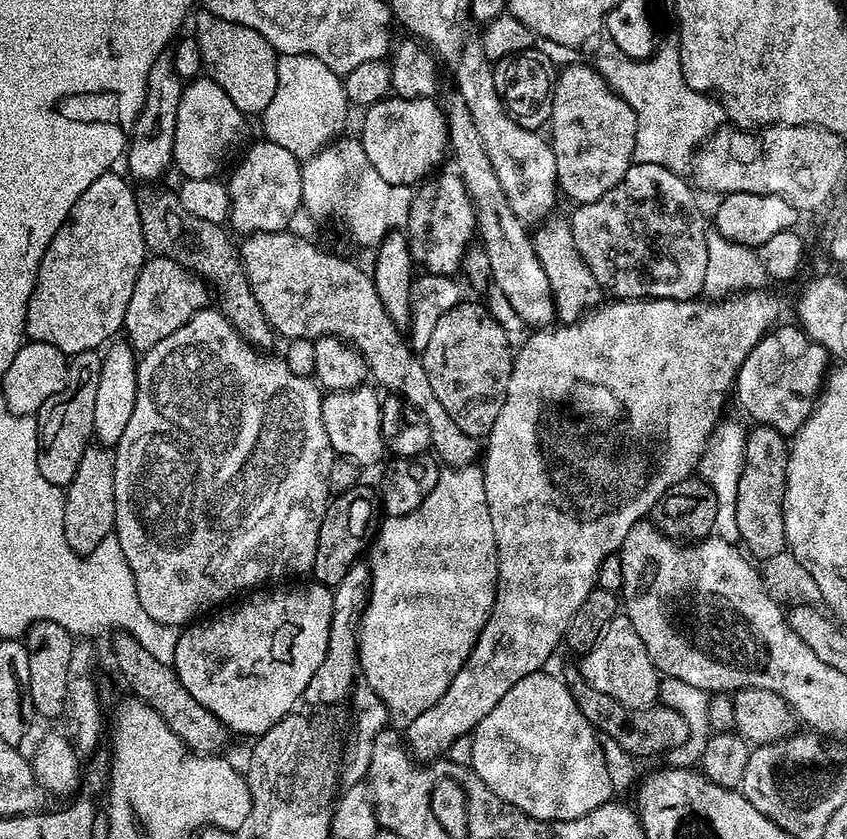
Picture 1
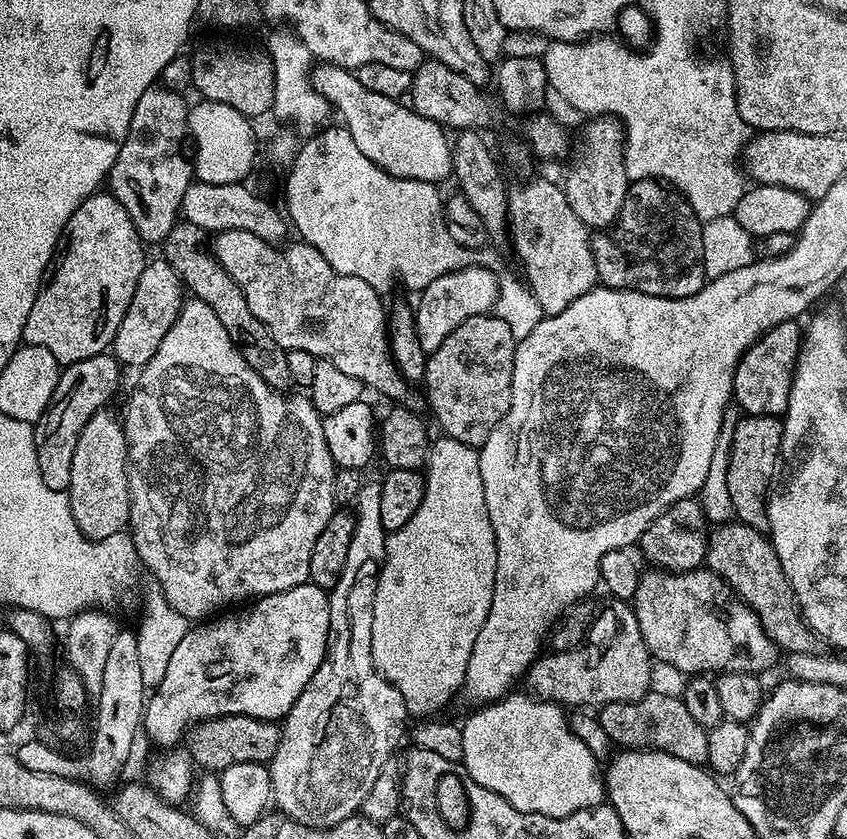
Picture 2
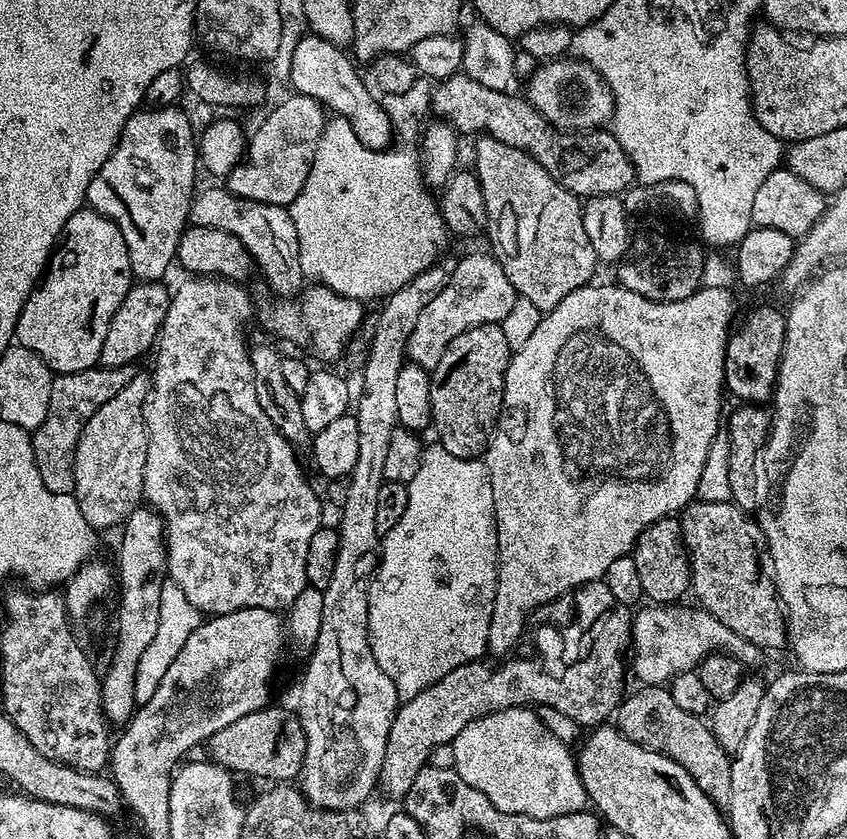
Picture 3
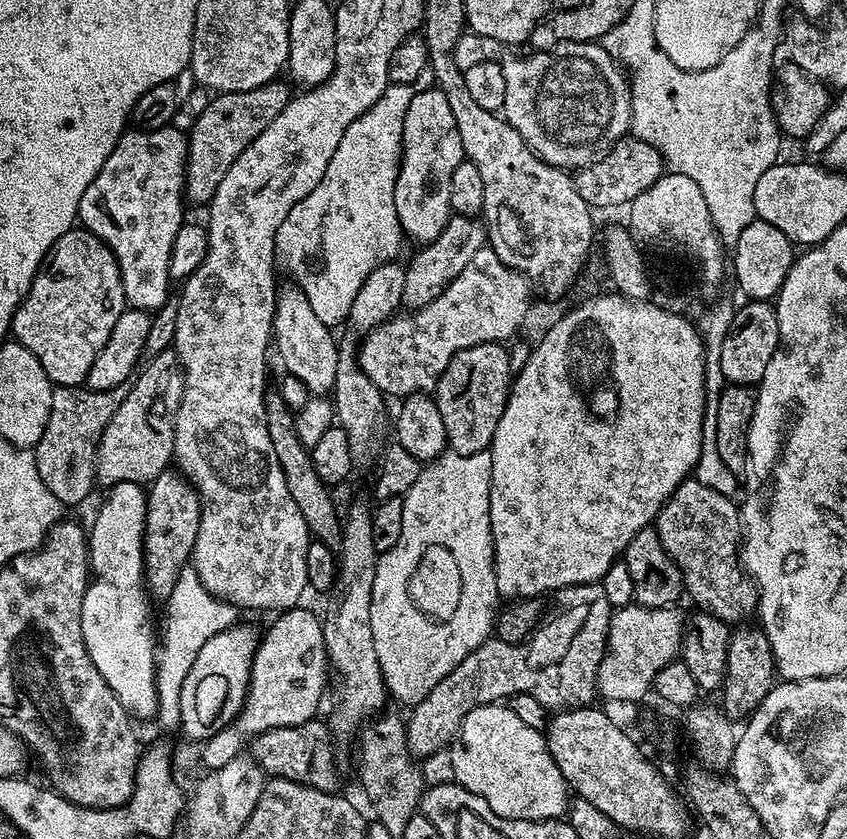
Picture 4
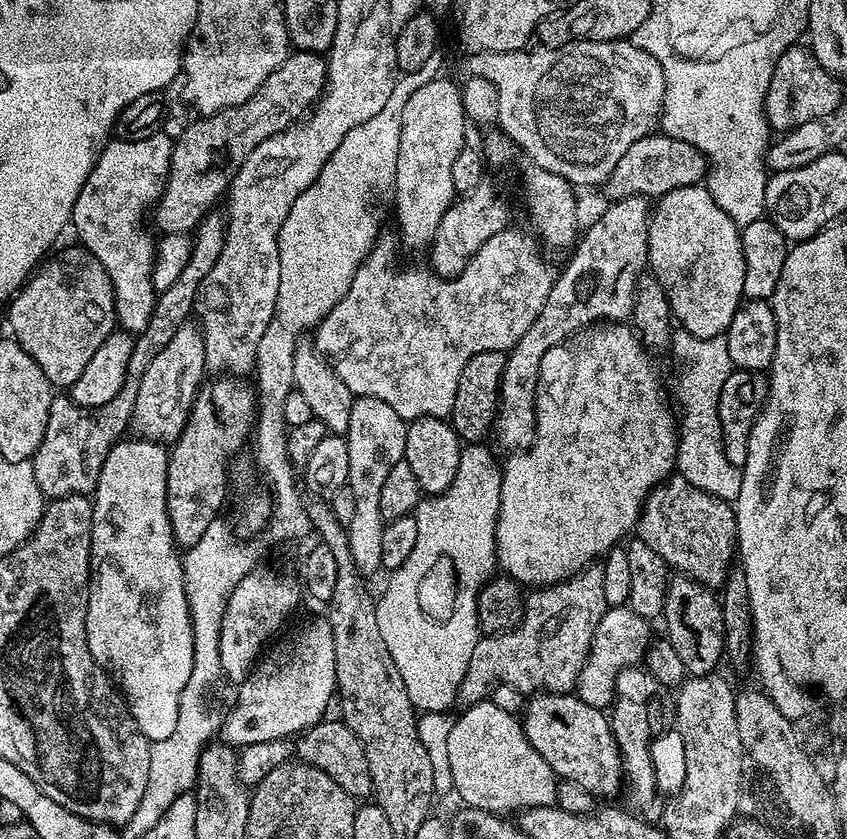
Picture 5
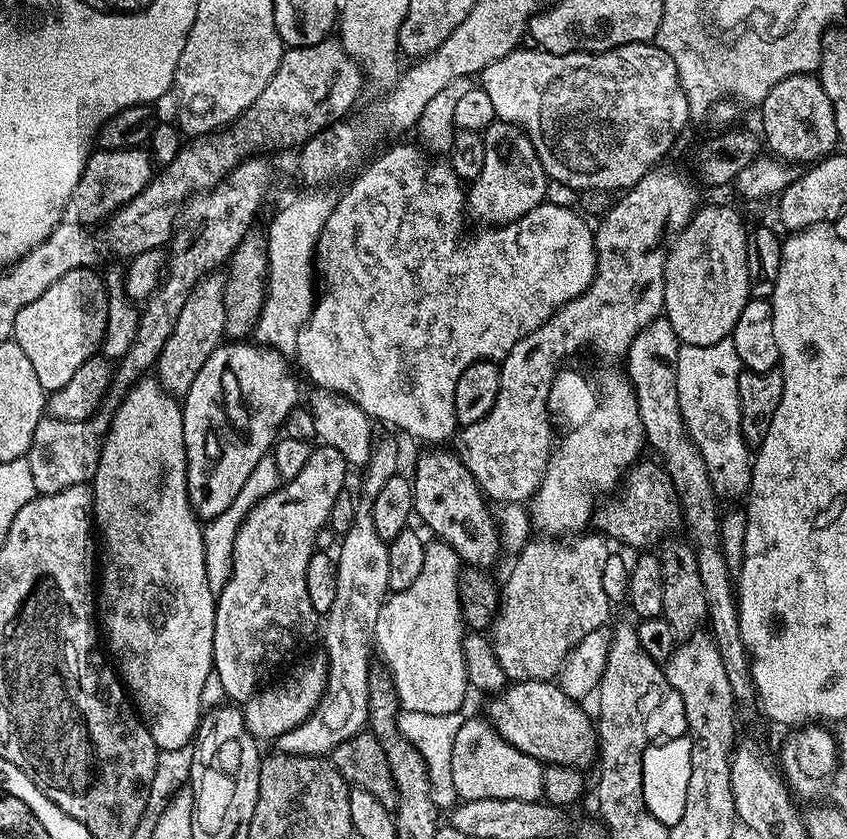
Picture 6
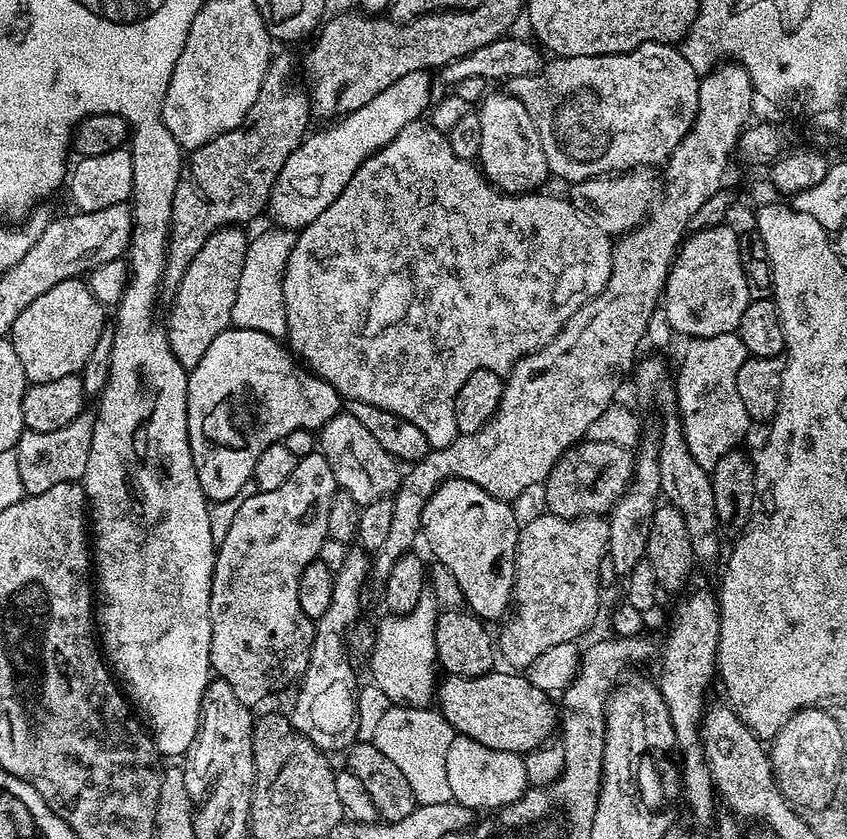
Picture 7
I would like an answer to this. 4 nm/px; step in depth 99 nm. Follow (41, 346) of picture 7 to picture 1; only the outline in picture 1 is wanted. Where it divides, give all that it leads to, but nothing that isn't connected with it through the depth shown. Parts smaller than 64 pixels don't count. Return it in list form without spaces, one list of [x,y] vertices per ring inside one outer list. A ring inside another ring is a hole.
[[[109,170],[90,182],[82,198],[74,202],[67,222],[60,227],[58,234],[54,234],[36,275],[24,323],[27,339],[46,342],[69,358],[103,349],[115,337],[112,335],[123,329],[126,306],[130,306],[134,282],[138,282],[138,274],[146,259],[137,193],[132,192],[133,185],[121,176],[116,170]]]

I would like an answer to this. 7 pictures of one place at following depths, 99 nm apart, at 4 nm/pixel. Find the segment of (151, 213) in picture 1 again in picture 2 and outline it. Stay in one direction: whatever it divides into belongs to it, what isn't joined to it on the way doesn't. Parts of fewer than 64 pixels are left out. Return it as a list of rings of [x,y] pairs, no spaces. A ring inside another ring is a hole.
[[[182,220],[172,227],[170,234],[162,245],[162,256],[172,269],[179,275],[185,289],[206,305],[218,317],[218,322],[225,327],[243,360],[263,381],[276,391],[287,391],[292,385],[288,370],[287,351],[278,346],[266,326],[254,318],[245,295],[238,289],[237,283],[226,273],[216,257],[211,255],[208,245],[208,234],[204,228]]]

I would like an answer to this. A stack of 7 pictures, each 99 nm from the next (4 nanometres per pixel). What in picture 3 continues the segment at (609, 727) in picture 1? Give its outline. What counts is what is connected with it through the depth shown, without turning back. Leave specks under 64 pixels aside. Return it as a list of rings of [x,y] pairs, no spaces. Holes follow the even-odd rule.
[[[650,684],[637,687],[637,692],[621,702],[614,713],[615,727],[630,742],[654,750],[682,766],[706,798],[710,798],[716,807],[727,809],[732,801],[732,762],[733,757],[724,750],[712,733],[711,727],[701,717],[682,710],[674,702],[667,687]],[[632,696],[632,697],[631,697]],[[704,723],[704,724],[703,724]]]

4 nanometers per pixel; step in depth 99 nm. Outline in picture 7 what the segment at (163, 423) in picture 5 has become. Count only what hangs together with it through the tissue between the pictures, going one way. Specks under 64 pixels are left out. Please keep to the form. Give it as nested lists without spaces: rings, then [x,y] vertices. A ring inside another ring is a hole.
[[[243,227],[220,228],[206,246],[194,254],[194,262],[186,270],[182,282],[174,289],[172,313],[168,316],[168,341],[183,368],[191,369],[202,362],[202,354],[210,350],[214,338],[230,327],[234,298],[238,298],[238,278],[242,278],[242,262],[250,239]]]

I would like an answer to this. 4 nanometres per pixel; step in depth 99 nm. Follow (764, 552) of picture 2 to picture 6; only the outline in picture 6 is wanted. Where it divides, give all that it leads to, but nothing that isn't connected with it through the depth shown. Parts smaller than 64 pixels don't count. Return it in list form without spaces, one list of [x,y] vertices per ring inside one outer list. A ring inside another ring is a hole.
[[[644,458],[633,464],[625,472],[622,483],[615,489],[611,497],[613,500],[609,504],[601,503],[594,512],[594,524],[595,527],[601,528],[597,528],[601,533],[607,534],[613,541],[616,539],[629,544],[630,547],[636,548],[635,550],[659,545],[665,538],[679,533],[676,531],[681,531],[684,523],[680,499],[668,472],[663,464],[652,460]]]

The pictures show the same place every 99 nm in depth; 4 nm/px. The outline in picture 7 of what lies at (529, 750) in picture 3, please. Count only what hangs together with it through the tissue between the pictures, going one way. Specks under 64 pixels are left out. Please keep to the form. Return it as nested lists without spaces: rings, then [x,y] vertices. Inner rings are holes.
[[[462,735],[450,742],[450,754],[446,754],[446,778],[450,781],[452,800],[473,810],[504,808],[522,798],[530,787],[521,753],[490,750],[490,746],[482,746],[482,742],[474,742]]]

